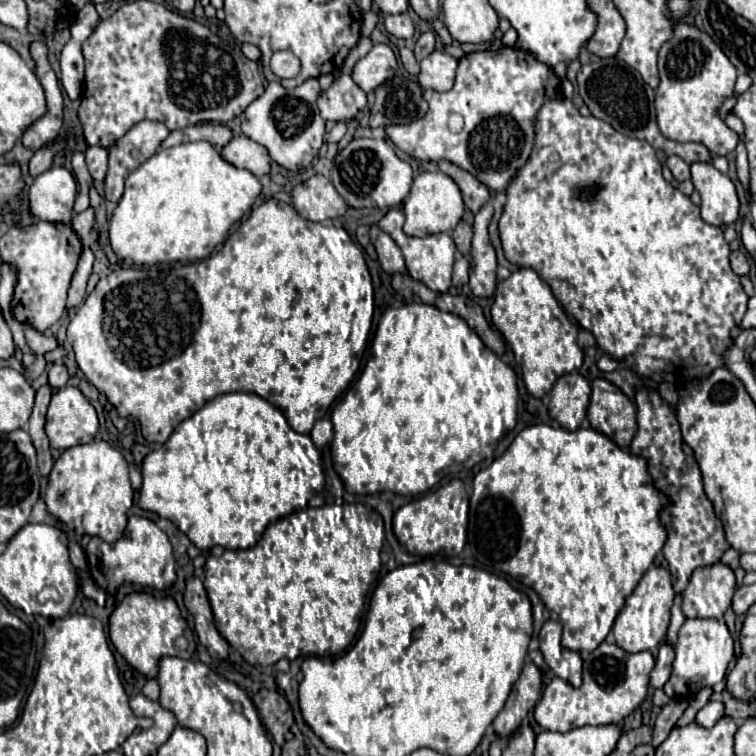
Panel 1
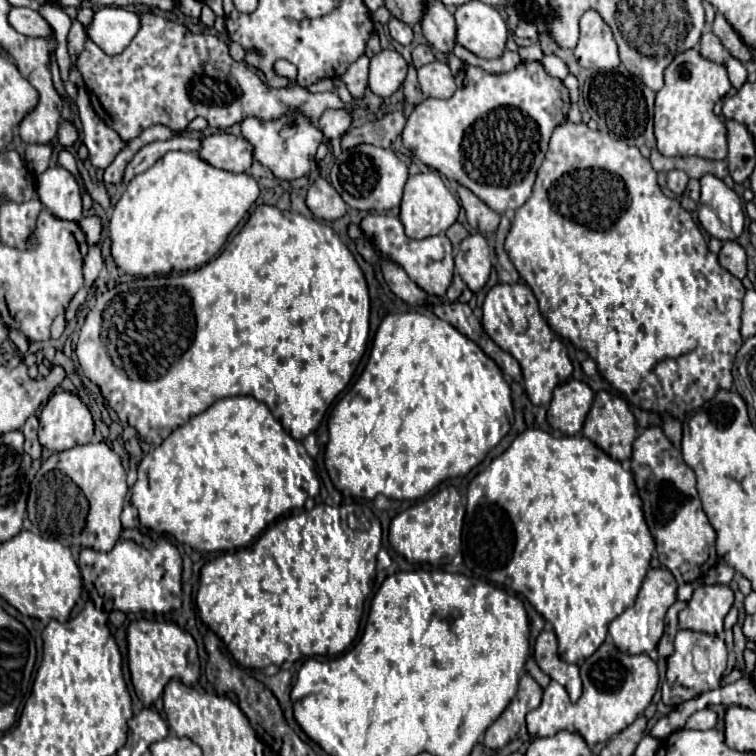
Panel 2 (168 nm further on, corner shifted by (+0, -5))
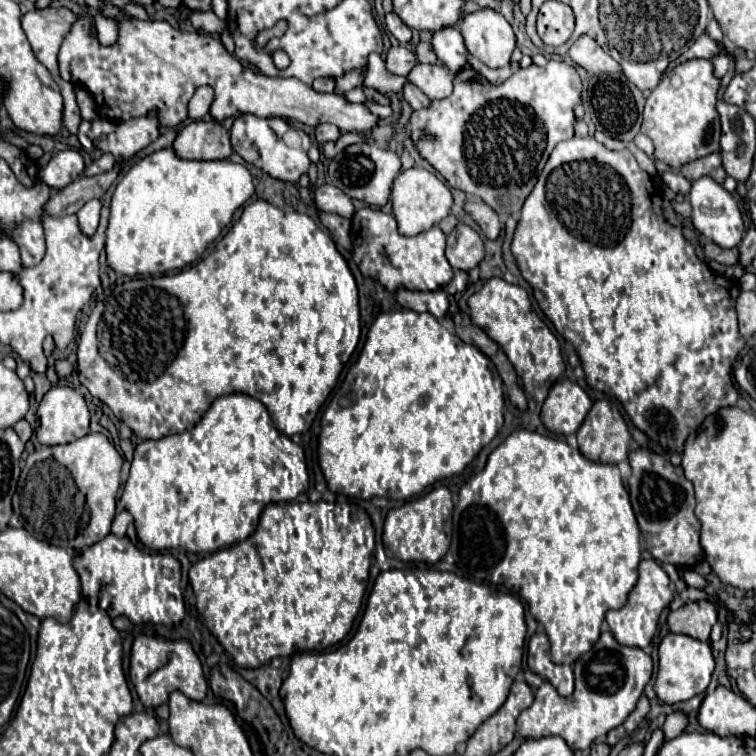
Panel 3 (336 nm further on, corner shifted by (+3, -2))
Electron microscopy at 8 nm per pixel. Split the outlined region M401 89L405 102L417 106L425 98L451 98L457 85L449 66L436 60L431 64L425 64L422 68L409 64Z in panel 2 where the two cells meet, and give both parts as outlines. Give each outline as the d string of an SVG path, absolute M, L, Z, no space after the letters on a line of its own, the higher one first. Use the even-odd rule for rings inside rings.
M439 60L417 68L417 77L420 91L425 98L451 98L457 89L451 69Z
M409 64L407 76L401 86L401 89L403 91L403 98L405 102L412 104L412 106L421 104L425 99L424 94L422 94L422 91L420 91L419 88L417 68L412 64Z

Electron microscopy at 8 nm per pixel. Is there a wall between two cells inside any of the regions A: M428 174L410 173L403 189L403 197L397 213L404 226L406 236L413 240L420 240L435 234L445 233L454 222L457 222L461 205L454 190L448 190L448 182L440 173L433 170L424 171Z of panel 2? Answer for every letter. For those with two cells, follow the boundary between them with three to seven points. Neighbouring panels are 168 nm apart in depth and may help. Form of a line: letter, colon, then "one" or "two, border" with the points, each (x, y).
A: one

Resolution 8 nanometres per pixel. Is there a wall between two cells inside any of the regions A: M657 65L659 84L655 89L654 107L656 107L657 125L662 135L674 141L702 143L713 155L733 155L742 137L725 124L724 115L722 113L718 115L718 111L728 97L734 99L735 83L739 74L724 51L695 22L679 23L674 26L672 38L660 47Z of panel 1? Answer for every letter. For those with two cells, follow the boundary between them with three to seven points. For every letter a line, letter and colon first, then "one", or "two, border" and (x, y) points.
A: one

